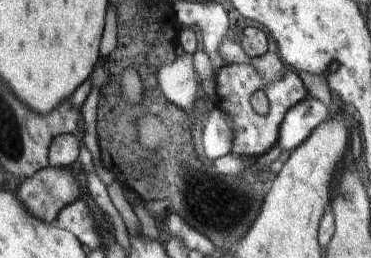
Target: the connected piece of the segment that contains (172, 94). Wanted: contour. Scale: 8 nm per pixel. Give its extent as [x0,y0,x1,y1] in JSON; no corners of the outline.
[156,53,198,115]

